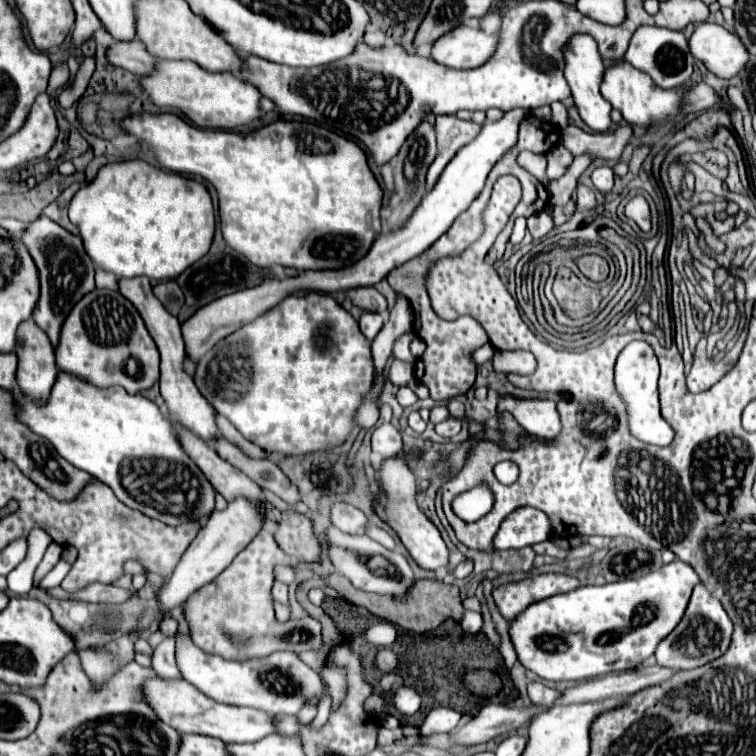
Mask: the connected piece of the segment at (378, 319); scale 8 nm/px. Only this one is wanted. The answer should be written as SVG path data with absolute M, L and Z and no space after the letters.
M364 312L360 316L360 332L372 342L376 338L376 334L380 332L380 328L384 326L384 320L380 314L372 314L372 312Z

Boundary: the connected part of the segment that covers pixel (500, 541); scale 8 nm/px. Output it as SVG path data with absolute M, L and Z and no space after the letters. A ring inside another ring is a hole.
M524 506L516 508L500 525L493 545L496 550L520 550L524 546L534 546L538 542L548 540L550 536L550 522L542 510ZM504 529L504 530L501 530Z

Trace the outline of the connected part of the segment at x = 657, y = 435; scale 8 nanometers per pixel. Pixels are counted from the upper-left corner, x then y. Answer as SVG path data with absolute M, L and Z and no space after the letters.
M630 342L616 362L616 388L622 394L629 416L629 429L638 440L656 446L668 446L674 438L674 430L662 418L658 393L660 367L654 350L646 342Z

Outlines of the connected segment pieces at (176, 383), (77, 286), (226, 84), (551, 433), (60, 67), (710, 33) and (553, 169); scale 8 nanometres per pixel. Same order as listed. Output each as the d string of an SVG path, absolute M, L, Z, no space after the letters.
M136 276L136 278L118 278L118 290L122 296L126 296L136 310L140 312L142 320L146 322L148 332L152 330L152 338L160 350L162 364L160 364L160 392L168 404L168 420L176 426L184 426L204 438L206 442L212 444L212 438L218 434L216 422L214 422L214 408L208 404L208 400L198 392L194 380L182 370L184 364L184 340L180 332L180 322L162 306L162 302L154 296L152 284L146 276Z
M40 216L20 236L22 244L28 248L38 272L40 272L40 300L36 302L36 312L32 312L34 322L50 336L52 346L58 344L60 326L70 314L72 306L88 292L94 290L94 264L84 252L80 236L70 234L54 220Z
M160 60L156 76L140 78L140 86L148 92L150 100L158 108L174 108L192 120L198 128L238 130L262 114L258 104L260 92L252 84L236 78L230 72L208 72L192 62Z
M502 394L498 410L510 412L526 432L540 438L554 438L562 428L556 402L548 398L532 400L532 398L516 398L510 394Z
M66 62L59 63L50 74L46 93L54 96L69 79L70 72Z
M702 22L694 28L688 42L692 56L720 78L732 78L740 74L748 62L744 44L724 26Z
M562 144L554 146L546 154L546 158L548 158L548 170L546 170L548 172L548 178L560 178L560 176L564 176L566 170L568 170L568 166L574 160L574 156Z

